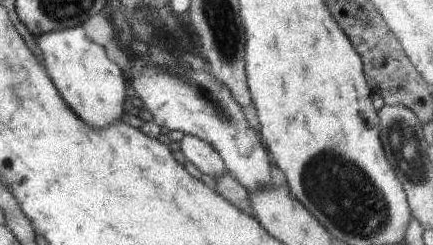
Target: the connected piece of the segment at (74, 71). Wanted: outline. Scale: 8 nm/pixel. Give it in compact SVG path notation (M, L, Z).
M81 26L37 32L35 37L45 58L48 76L65 100L65 103L87 124L103 129L121 122L126 100L127 82L122 69L106 54L106 49L87 39Z

